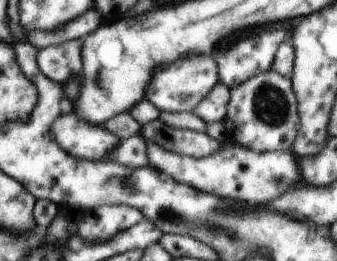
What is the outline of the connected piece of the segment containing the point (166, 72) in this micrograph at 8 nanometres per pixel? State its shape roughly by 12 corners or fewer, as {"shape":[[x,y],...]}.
{"shape":[[213,56],[157,64],[147,100],[193,110],[219,82]]}

